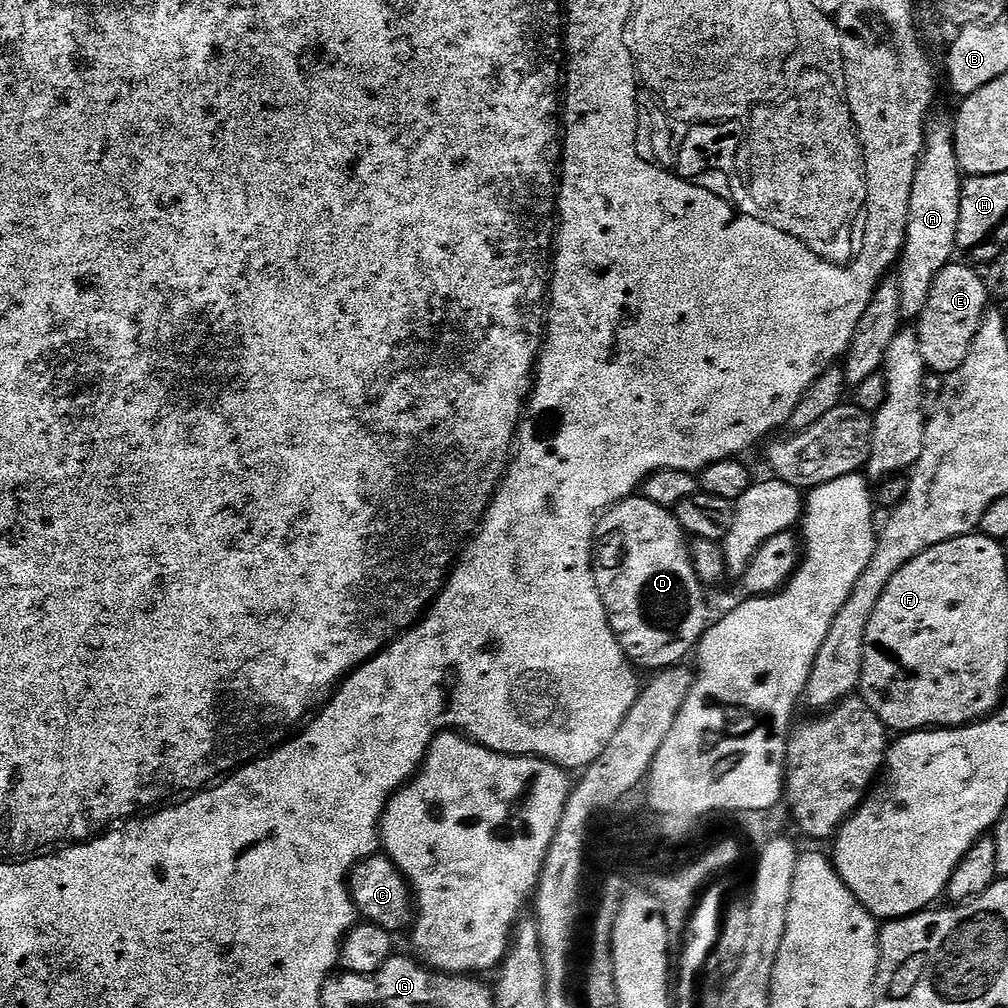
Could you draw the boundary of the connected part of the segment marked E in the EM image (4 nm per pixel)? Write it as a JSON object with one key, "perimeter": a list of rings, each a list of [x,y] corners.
{"perimeter":[[[959,262],[946,265],[934,278],[929,304],[918,319],[925,369],[932,374],[951,374],[958,370],[958,366],[966,362],[989,311],[988,288],[983,278],[974,269]]]}

